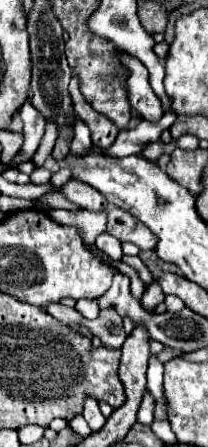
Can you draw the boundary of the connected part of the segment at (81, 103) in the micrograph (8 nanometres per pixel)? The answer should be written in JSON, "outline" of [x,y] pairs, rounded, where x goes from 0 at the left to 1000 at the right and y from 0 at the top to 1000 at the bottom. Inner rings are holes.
{"outline":[[[356,174],[337,183],[337,210],[346,210],[346,233],[356,233],[356,246],[365,246],[365,260],[385,268],[413,273],[413,282],[433,286],[433,300],[442,300],[442,318],[471,327],[471,331],[529,331],[567,304],[567,291],[558,291],[558,277],[538,277],[519,264],[500,264],[490,255],[471,255],[423,228],[413,219],[385,210],[375,201],[375,179]]]}

